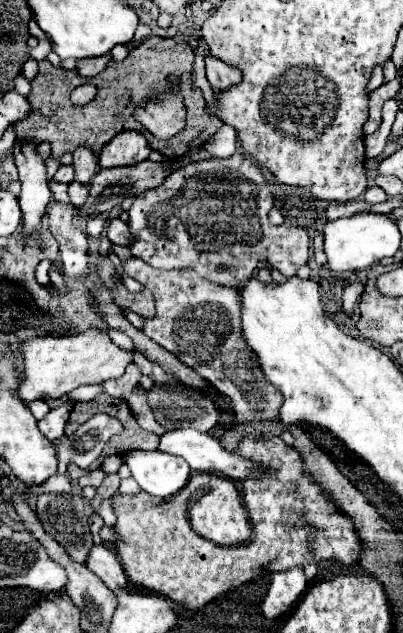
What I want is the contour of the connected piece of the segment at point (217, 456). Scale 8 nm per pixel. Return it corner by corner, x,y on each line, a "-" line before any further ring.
166,430
160,436
158,450
184,458
188,462
188,466
192,468
192,472
216,472
216,474
224,474
232,480
242,480
242,478
256,476
262,472
260,466
252,466
252,462
246,462
240,456
224,450
212,434
204,434
204,432
196,432
196,430

